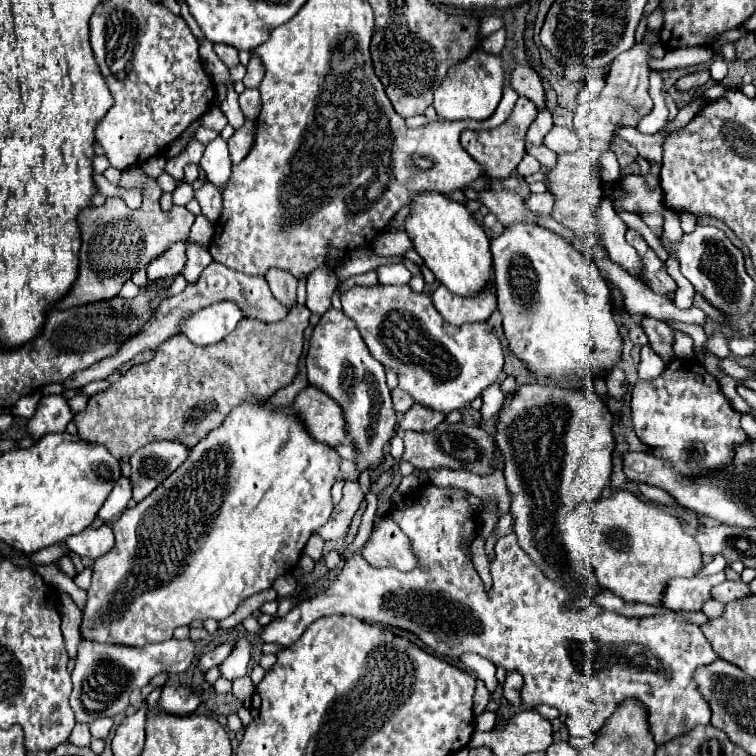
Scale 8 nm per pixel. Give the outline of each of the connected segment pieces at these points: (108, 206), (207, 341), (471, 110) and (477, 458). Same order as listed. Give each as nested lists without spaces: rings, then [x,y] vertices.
[[[128,167],[126,171],[122,171],[120,187],[142,187],[142,207],[128,209],[122,199],[110,197],[102,207],[90,207],[80,213],[80,271],[72,291],[60,303],[56,303],[56,309],[70,309],[78,305],[114,299],[120,293],[122,285],[132,277],[132,273],[144,269],[150,261],[160,257],[172,243],[186,241],[196,215],[190,213],[186,207],[178,205],[174,205],[170,213],[164,213],[160,209],[162,191],[154,179],[148,179],[138,167]]]
[[[230,301],[204,307],[182,319],[176,335],[184,335],[194,345],[214,345],[232,333],[242,319],[240,309]]]
[[[472,51],[462,63],[454,65],[448,71],[448,77],[442,81],[442,85],[434,93],[434,109],[442,119],[456,121],[456,119],[488,119],[500,99],[502,99],[502,87],[504,87],[504,69],[502,69],[502,57],[490,55],[484,51]]]
[[[440,423],[432,431],[406,431],[404,433],[404,455],[402,459],[412,463],[416,469],[468,469],[476,475],[492,473],[494,443],[482,427],[470,427],[464,423]]]

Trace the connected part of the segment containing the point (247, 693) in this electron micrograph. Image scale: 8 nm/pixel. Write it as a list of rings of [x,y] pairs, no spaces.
[[[246,675],[246,677],[242,677],[242,679],[236,679],[232,693],[234,693],[234,697],[236,697],[238,701],[250,699],[252,693],[254,693],[254,683],[252,683],[250,675]]]

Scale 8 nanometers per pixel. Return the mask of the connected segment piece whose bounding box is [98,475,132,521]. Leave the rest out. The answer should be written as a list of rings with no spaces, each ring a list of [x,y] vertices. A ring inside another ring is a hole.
[[[122,475],[122,477],[116,481],[116,485],[114,485],[112,493],[108,495],[108,499],[104,501],[102,509],[98,511],[100,519],[104,519],[104,521],[114,519],[118,513],[122,513],[122,511],[126,509],[126,505],[128,505],[128,501],[130,501],[130,497],[132,497],[130,481]]]

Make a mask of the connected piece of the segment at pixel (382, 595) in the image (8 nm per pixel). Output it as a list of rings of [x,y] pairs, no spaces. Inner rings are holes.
[[[428,483],[418,491],[418,495],[406,497],[398,505],[392,505],[390,517],[410,537],[412,553],[418,557],[420,565],[408,573],[398,573],[398,569],[376,569],[370,567],[358,551],[350,561],[346,561],[342,573],[324,593],[302,601],[286,617],[276,617],[264,627],[260,639],[288,647],[300,639],[306,627],[316,619],[326,615],[352,615],[366,623],[382,623],[410,631],[444,657],[456,659],[458,655],[470,651],[490,659],[494,665],[502,665],[506,671],[518,671],[524,677],[522,705],[528,709],[542,703],[556,707],[568,717],[568,731],[572,737],[598,733],[614,711],[628,699],[638,699],[646,709],[648,729],[658,747],[674,737],[690,733],[696,725],[710,723],[712,711],[704,695],[698,691],[694,671],[700,665],[714,663],[718,655],[712,651],[696,623],[686,621],[678,611],[666,611],[664,615],[660,613],[650,617],[624,617],[612,611],[562,609],[564,601],[574,599],[572,593],[568,593],[568,589],[560,589],[560,585],[548,581],[548,577],[536,569],[536,563],[520,549],[514,533],[496,541],[496,559],[492,561],[494,583],[486,593],[470,553],[460,545],[464,533],[476,533],[476,523],[470,519],[464,495],[464,491],[452,487],[442,489]]]

